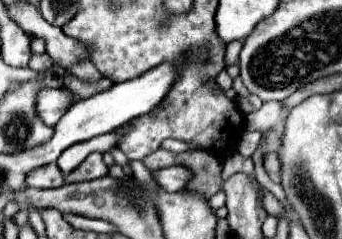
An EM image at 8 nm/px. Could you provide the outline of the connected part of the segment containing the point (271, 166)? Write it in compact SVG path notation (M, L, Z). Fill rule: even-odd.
M268 153L264 157L264 167L266 167L266 173L272 177L272 181L280 181L280 165L278 165L278 159L276 159L276 153Z

